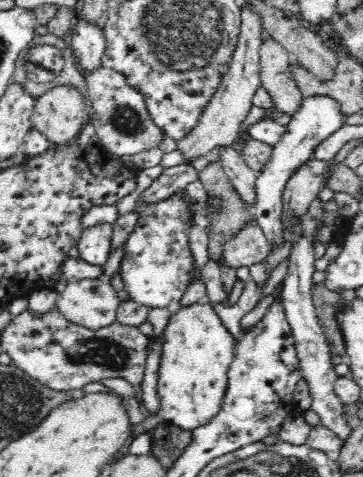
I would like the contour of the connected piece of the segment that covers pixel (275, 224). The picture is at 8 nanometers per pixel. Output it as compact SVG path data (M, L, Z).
M312 96L303 99L302 106L291 116L291 121L286 125L286 133L272 145L270 161L258 173L255 182L256 199L252 204L252 213L257 224L262 228L266 237L276 248L284 242L282 230L282 196L290 177L304 165L315 149L334 131L338 131L345 124L347 117L340 112L340 105L328 96Z

